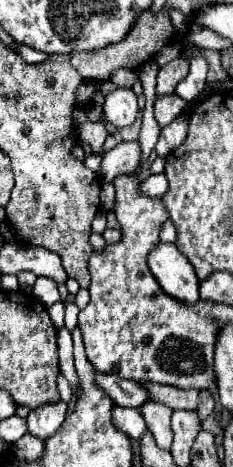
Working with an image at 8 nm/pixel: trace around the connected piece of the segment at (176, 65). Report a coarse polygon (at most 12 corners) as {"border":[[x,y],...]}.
{"border":[[176,58],[158,70],[156,94],[172,94],[188,74],[188,62]]}

